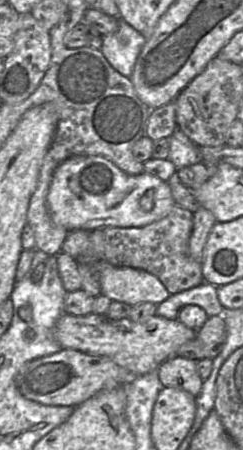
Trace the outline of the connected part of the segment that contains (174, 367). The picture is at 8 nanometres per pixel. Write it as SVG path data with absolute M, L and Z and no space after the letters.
M180 356L167 359L157 370L160 382L165 387L180 388L197 397L203 380L197 371L196 362Z

